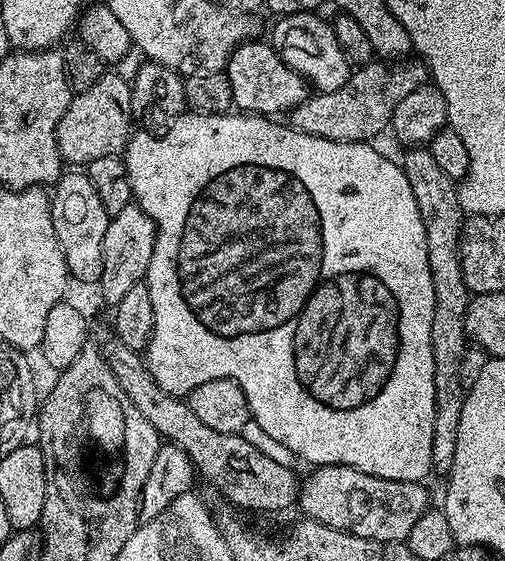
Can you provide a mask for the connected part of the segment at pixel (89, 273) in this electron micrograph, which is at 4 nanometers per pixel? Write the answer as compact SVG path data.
M62 172L60 181L56 182L55 188L51 193L51 208L53 211L55 235L61 244L61 250L69 268L70 278L74 282L82 281L85 285L96 286L103 275L103 235L107 235L107 227L109 226L111 214L103 207L103 203L99 203L99 191L95 191L88 172Z

